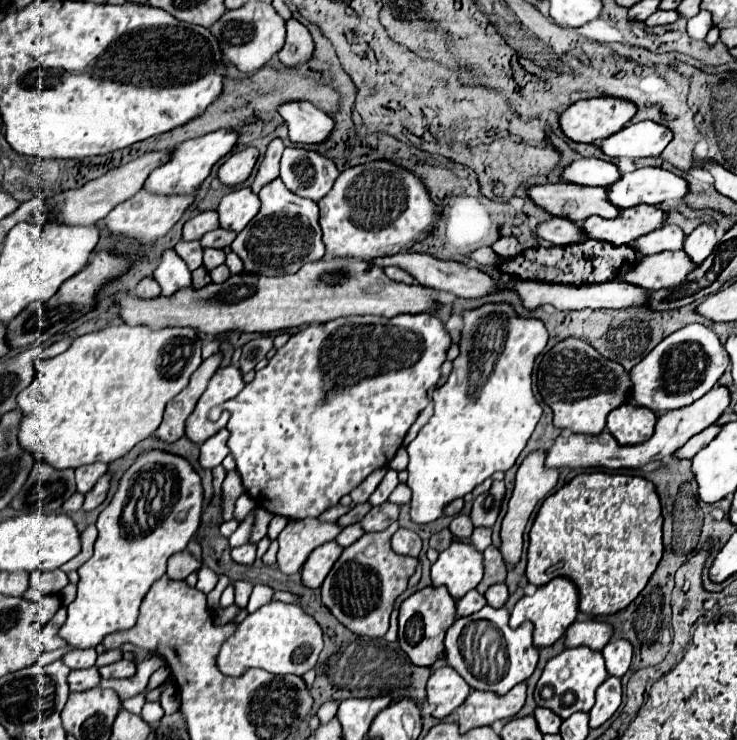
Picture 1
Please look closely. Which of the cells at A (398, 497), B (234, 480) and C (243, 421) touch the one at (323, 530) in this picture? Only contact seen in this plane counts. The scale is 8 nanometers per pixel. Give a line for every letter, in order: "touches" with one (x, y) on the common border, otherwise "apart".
A: apart
B: apart
C: touches (302, 518)

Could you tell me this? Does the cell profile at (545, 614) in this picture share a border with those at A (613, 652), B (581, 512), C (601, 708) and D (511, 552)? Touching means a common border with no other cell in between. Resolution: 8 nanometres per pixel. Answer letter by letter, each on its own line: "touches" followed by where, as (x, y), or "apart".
A: apart
B: touches (574, 584)
C: apart
D: apart

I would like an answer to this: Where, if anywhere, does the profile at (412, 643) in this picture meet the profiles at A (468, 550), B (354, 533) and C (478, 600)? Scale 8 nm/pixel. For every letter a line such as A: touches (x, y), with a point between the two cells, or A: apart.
A: touches (445, 589)
B: apart
C: touches (455, 608)

